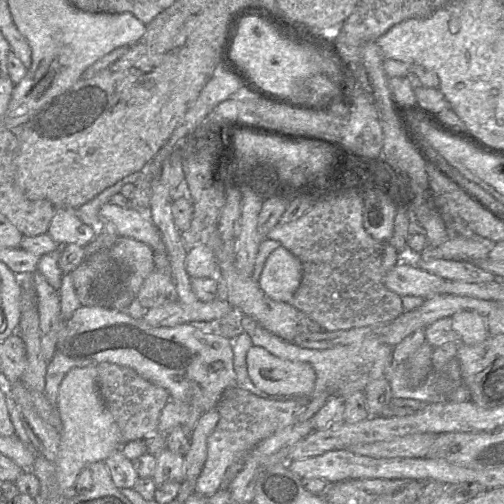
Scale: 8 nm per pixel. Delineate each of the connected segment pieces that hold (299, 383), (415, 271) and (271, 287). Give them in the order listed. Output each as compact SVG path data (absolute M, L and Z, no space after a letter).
M252 346L246 356L248 375L261 391L282 400L309 396L315 383L315 371L311 364L278 358L260 346Z
M400 260L386 275L385 286L399 296L419 296L425 300L444 293L445 279L421 269L414 262Z
M283 246L267 258L258 280L260 289L272 300L291 303L302 278L301 261Z

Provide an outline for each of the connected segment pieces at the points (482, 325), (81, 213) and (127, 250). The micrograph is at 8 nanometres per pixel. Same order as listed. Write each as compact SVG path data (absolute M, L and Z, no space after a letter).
M473 310L457 312L452 316L452 327L459 343L474 345L485 340L490 334L486 318Z
M134 172L116 184L108 187L103 192L101 192L98 196L96 196L93 200L88 203L75 208L73 210L74 214L85 224L92 227L96 232L103 231L103 223L100 218L100 209L105 204L112 204L119 207L127 206L127 199L118 194L122 187L126 184L134 184L136 183L141 176L141 172Z
M116 237L113 245L84 259L70 275L81 306L126 311L154 268L153 249L149 245Z

